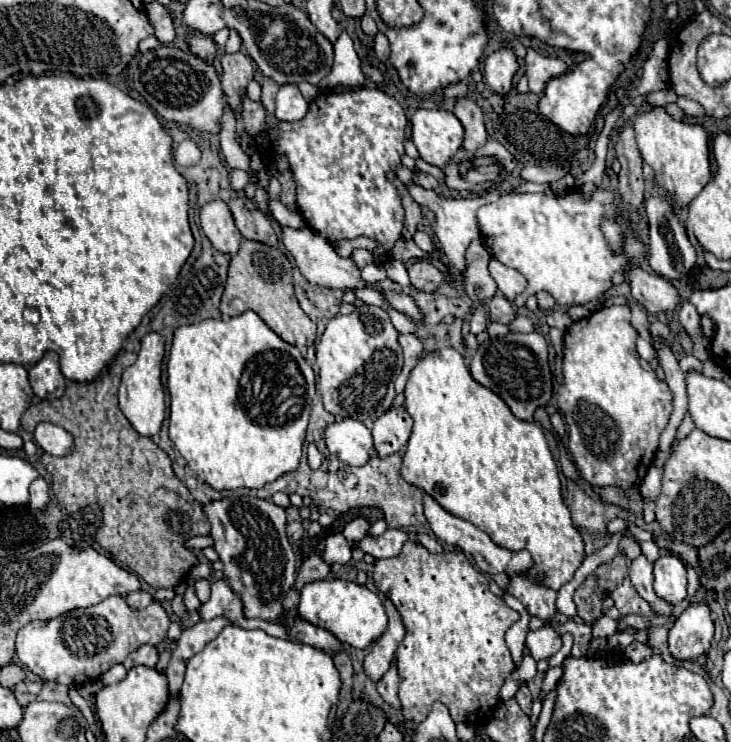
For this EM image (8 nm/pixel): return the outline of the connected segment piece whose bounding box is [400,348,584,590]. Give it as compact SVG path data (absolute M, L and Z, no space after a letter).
M442 348L442 350L434 350L430 354L424 354L418 358L416 366L412 368L410 372L410 378L408 378L408 384L406 384L406 400L404 400L404 408L406 412L412 416L414 420L414 426L412 426L412 434L410 434L410 440L408 440L408 446L406 446L406 456L402 458L402 468L400 468L400 474L402 478L408 482L408 484L414 484L416 488L424 490L424 494L430 494L446 512L458 516L458 518L464 518L468 522L472 522L476 528L484 530L498 546L504 546L508 550L528 550L532 554L532 560L534 560L534 568L528 570L528 576L536 582L538 578L542 578L542 582L552 588L552 590L560 590L568 580L572 580L574 572L578 570L578 566L582 564L584 560L584 542L582 542L582 536L580 532L572 526L572 518L570 518L570 510L564 506L564 500L562 500L562 492L560 492L560 478L558 478L558 468L556 468L556 462L550 454L550 448L546 444L546 438L544 438L544 432L538 424L534 422L524 422L524 420L518 420L510 408L506 406L506 402L496 396L490 388L478 384L470 370L468 370L468 364L464 360L464 356L454 350L454 348Z

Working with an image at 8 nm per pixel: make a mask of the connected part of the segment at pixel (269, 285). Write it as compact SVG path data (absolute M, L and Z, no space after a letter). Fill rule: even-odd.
M242 240L238 254L232 256L220 310L224 316L236 316L242 310L256 310L256 314L260 314L260 318L264 318L264 322L280 334L280 338L300 348L312 346L316 340L316 324L304 314L304 310L300 310L300 304L296 302L292 266L288 258L278 248L256 240Z

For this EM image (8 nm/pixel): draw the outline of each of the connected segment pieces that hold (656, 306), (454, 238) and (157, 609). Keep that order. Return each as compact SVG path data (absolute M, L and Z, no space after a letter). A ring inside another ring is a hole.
M632 266L628 268L628 278L630 278L630 288L632 288L632 298L638 304L642 304L642 308L648 314L670 312L680 302L680 294L676 286L664 276L652 278L640 266Z
M410 186L408 188L408 192L410 192L410 196L422 206L422 208L428 208L430 212L434 212L434 216L436 216L436 228L434 228L434 232L436 232L436 236L438 236L438 240L442 242L442 250L444 250L444 254L448 256L448 260L450 260L450 272L454 272L454 274L462 274L464 270L466 270L466 266L468 266L468 260L466 260L466 250L468 250L468 246L470 246L470 242L474 240L474 238L478 238L480 236L480 230L478 230L478 222L476 222L476 210L482 206L482 204L486 204L486 202L494 202L496 198L499 198L505 192L498 192L497 190L492 190L488 192L486 195L476 198L444 198L444 196L438 196L436 192L432 192L432 190L424 190L422 186Z
M116 594L116 596L108 596L106 600L102 600L96 606L82 608L82 610L72 610L72 612L62 614L58 618L52 618L48 622L30 622L28 626L24 626L18 632L16 654L18 654L20 662L26 668L30 668L36 676L40 676L42 680L52 680L52 682L66 684L66 686L82 686L90 680L98 680L108 668L112 668L114 664L124 662L124 658L128 654L132 654L134 650L138 650L140 646L160 644L166 638L168 624L170 624L170 618L158 602L152 602L144 610L134 610L126 604L124 596Z

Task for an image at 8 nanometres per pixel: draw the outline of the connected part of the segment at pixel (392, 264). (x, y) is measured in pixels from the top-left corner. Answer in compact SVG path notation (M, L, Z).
M386 260L384 262L384 268L388 272L388 278L392 278L394 282L398 284L404 284L404 286L410 286L410 280L408 280L408 272L406 272L406 266L398 260Z

